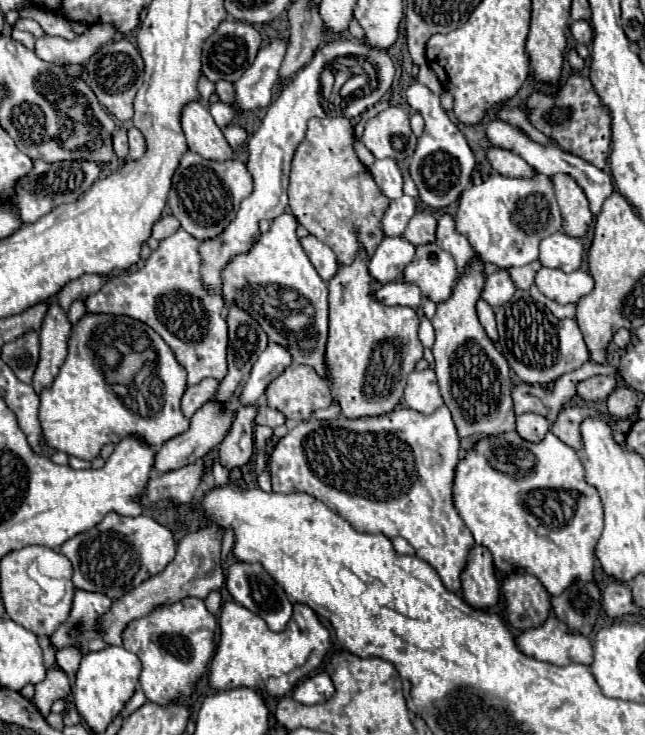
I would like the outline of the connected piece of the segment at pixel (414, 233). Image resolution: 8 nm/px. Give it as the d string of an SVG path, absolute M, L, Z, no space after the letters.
M420 210L420 212L416 212L410 218L402 238L410 240L410 244L414 244L414 246L420 246L420 244L434 242L434 232L436 232L436 218L434 218L434 214L426 212L426 210Z

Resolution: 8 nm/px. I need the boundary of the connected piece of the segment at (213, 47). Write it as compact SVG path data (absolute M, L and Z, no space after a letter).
M226 18L216 32L204 42L202 48L202 74L210 80L210 82L218 82L218 80L230 80L236 82L246 68L250 68L250 64L256 58L256 52L262 44L262 36L260 32L246 22L234 20L230 22L230 18Z

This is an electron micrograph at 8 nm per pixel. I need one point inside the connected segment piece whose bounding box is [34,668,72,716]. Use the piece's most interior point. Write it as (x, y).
(56, 685)

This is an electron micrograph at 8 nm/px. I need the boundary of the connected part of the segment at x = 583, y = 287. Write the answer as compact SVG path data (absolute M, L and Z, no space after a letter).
M540 268L536 274L536 286L546 298L556 300L558 304L572 304L592 292L594 280L588 272L582 270L566 274L562 270Z

